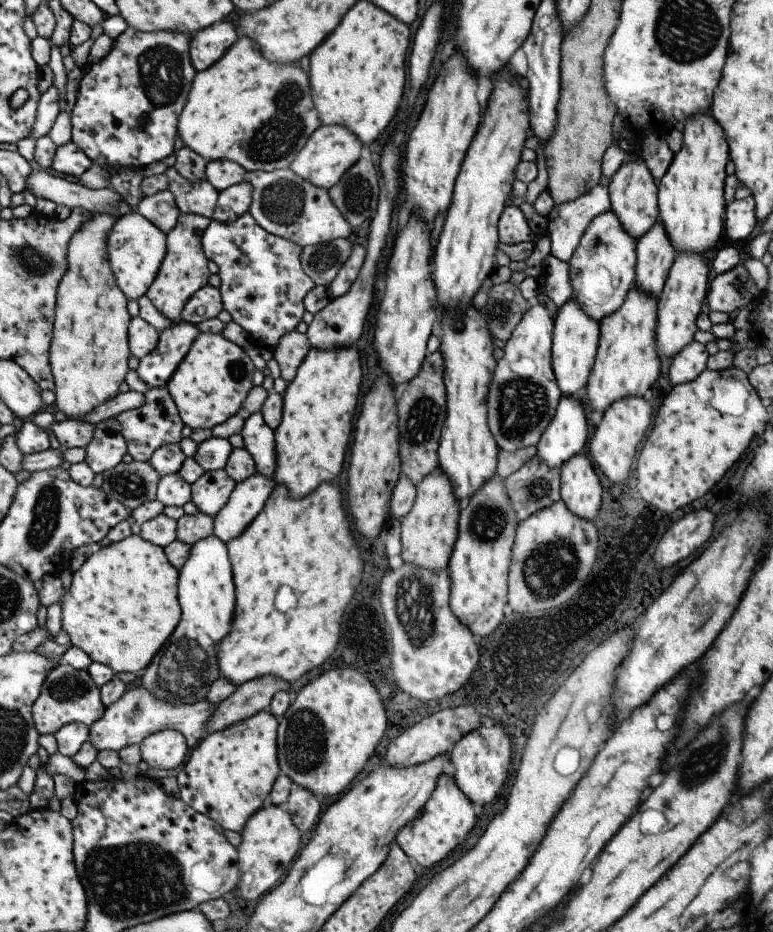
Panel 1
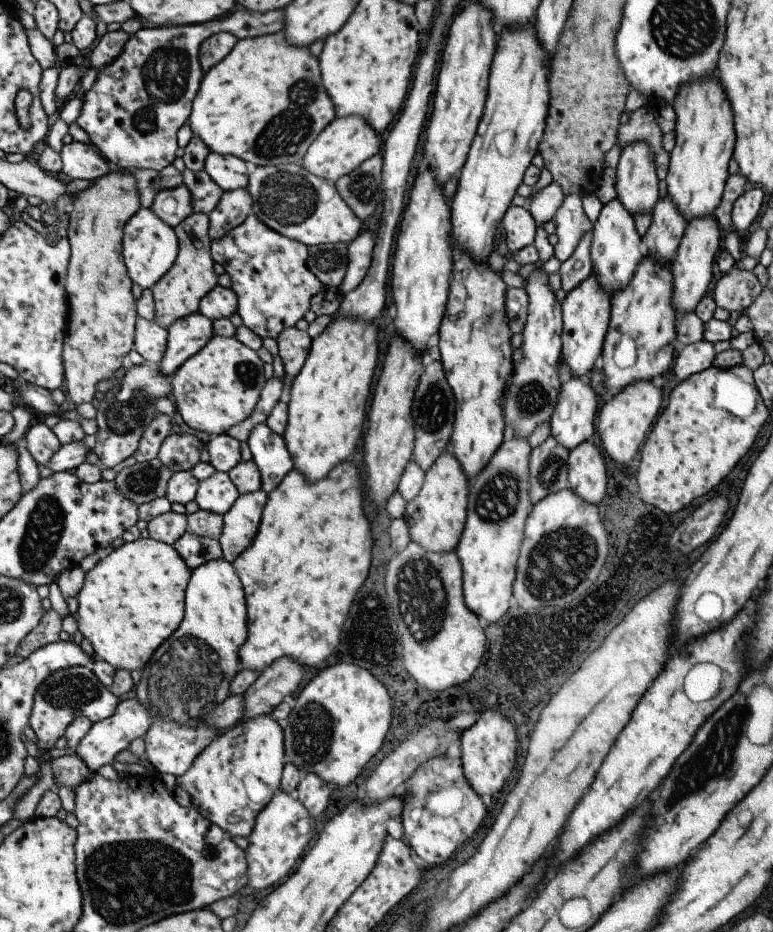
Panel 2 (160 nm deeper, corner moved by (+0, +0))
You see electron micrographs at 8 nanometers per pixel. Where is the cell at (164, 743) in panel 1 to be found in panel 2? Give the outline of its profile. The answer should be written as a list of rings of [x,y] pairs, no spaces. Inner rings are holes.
[[[217,559],[207,561],[191,571],[188,583],[184,590],[184,615],[179,623],[179,626],[171,633],[169,638],[156,649],[147,661],[147,664],[140,669],[140,679],[135,685],[135,700],[139,701],[148,711],[150,715],[150,725],[146,733],[142,736],[144,740],[144,757],[148,760],[150,766],[155,769],[158,774],[173,774],[173,776],[182,775],[190,766],[195,757],[219,734],[219,730],[215,727],[205,726],[203,718],[210,713],[218,704],[221,704],[230,694],[230,682],[232,678],[242,669],[242,664],[239,660],[239,647],[246,641],[248,635],[246,604],[242,584],[239,577],[235,574],[235,569],[230,562],[225,559]]]

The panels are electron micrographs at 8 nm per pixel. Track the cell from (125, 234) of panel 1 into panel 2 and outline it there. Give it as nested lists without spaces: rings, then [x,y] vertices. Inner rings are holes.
[[[141,207],[131,216],[122,236],[122,257],[130,279],[142,289],[150,289],[171,268],[178,253],[174,230],[165,224],[149,207]]]

